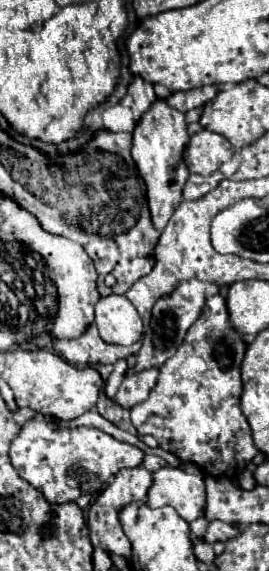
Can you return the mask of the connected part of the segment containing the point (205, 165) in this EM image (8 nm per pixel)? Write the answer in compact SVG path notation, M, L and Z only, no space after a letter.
M202 130L192 136L186 148L186 164L190 172L208 176L216 172L220 162L226 162L232 152L234 148L224 136L218 136L210 130Z

